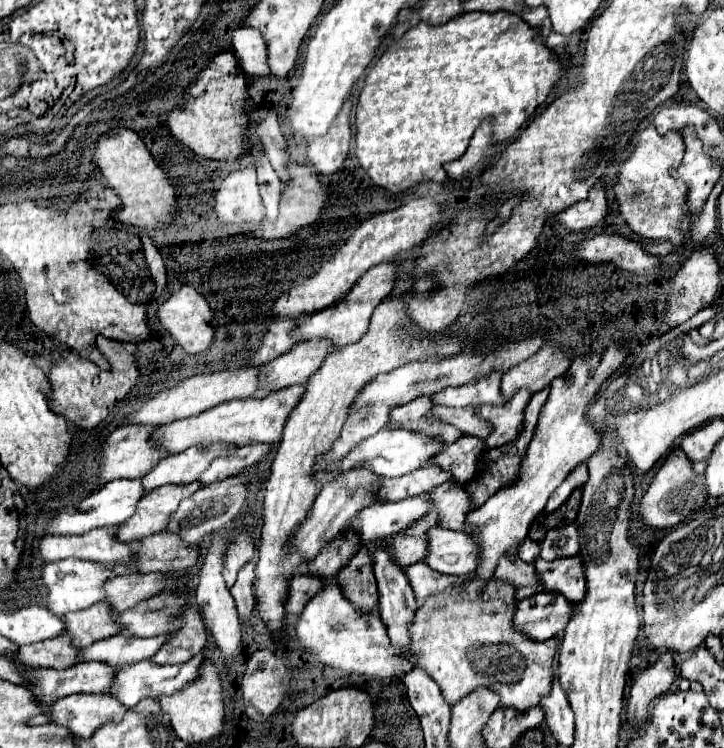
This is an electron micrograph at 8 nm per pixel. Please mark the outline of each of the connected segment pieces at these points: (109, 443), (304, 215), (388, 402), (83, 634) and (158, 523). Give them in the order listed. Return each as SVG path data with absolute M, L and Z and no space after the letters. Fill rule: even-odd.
M124 425L118 427L106 441L104 441L104 449L100 453L100 485L106 485L108 481L114 479L140 479L146 473L150 473L150 469L166 459L170 453L166 453L166 449L154 449L154 445L150 445L150 433L154 433L154 425Z
M290 163L288 171L292 175L292 183L282 193L278 221L276 223L264 221L254 231L254 237L262 237L262 239L288 239L288 237L296 235L302 227L312 227L312 225L316 225L320 221L320 211L322 211L322 207L326 205L326 199L328 199L328 189L320 183L316 169L310 167L310 165L302 167L302 165Z
M538 331L536 337L532 337L528 341L522 341L522 343L508 345L508 347L504 347L504 349L492 353L492 355L484 355L484 357L480 357L480 355L456 355L456 357L448 357L444 361L414 361L414 363L406 363L406 365L394 369L392 373L378 375L370 385L366 385L362 389L362 393L352 403L340 439L334 443L334 447L332 447L332 451L328 455L318 457L316 469L318 471L330 471L334 463L338 465L338 461L342 461L342 457L346 457L346 453L350 453L350 449L354 445L358 445L358 441L362 441L362 439L378 433L388 423L390 409L394 405L404 405L406 401L412 401L414 397L438 393L442 389L446 389L446 387L464 385L464 383L472 381L474 377L488 375L490 371L496 371L496 369L508 371L512 365L524 361L534 351L538 351L542 347L542 343L544 343L542 337L544 337L544 331Z
M96 603L88 609L68 613L62 619L66 625L66 635L72 637L76 649L84 649L94 641L112 637L120 631L114 611L106 603Z
M200 483L188 485L162 485L152 489L140 503L132 519L120 525L118 539L120 541L136 541L138 537L148 537L154 533L162 533L166 529L166 521L174 515L180 501L192 497L200 489Z

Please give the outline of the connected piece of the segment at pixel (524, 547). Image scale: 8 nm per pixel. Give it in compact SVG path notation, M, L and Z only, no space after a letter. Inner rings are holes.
M526 539L526 541L522 541L522 545L518 545L518 557L522 559L522 561L534 561L536 557L540 555L540 545L538 543L534 543L532 539Z

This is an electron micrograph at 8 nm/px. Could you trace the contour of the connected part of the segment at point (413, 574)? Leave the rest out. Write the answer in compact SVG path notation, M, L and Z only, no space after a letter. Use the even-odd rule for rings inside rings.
M414 563L414 565L406 567L406 575L410 579L410 585L412 585L416 597L420 597L420 599L428 597L430 593L444 591L444 589L456 585L456 581L458 581L456 577L438 573L434 569L426 567L424 563Z

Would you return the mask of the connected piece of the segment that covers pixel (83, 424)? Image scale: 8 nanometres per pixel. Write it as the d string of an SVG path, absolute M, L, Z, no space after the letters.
M98 337L98 349L104 353L104 357L110 361L112 371L102 371L92 361L78 359L72 353L62 357L48 373L48 379L52 383L52 395L50 395L50 407L54 413L66 417L72 425L92 431L100 423L106 421L108 413L114 409L118 401L122 401L130 389L138 383L140 367L136 357L118 341Z

